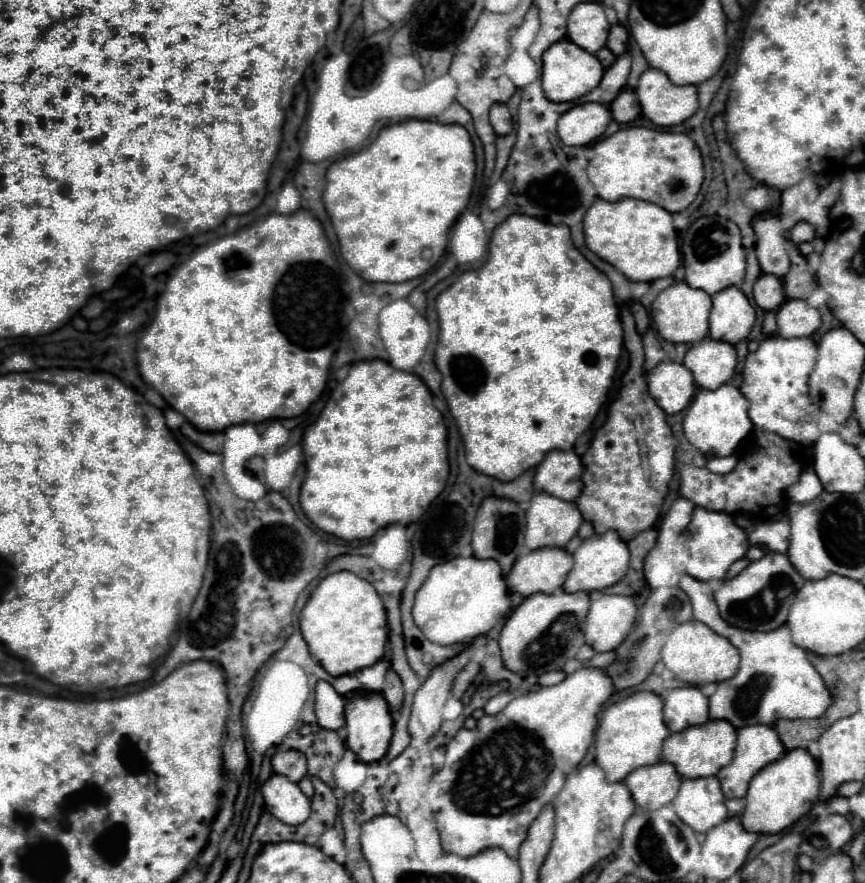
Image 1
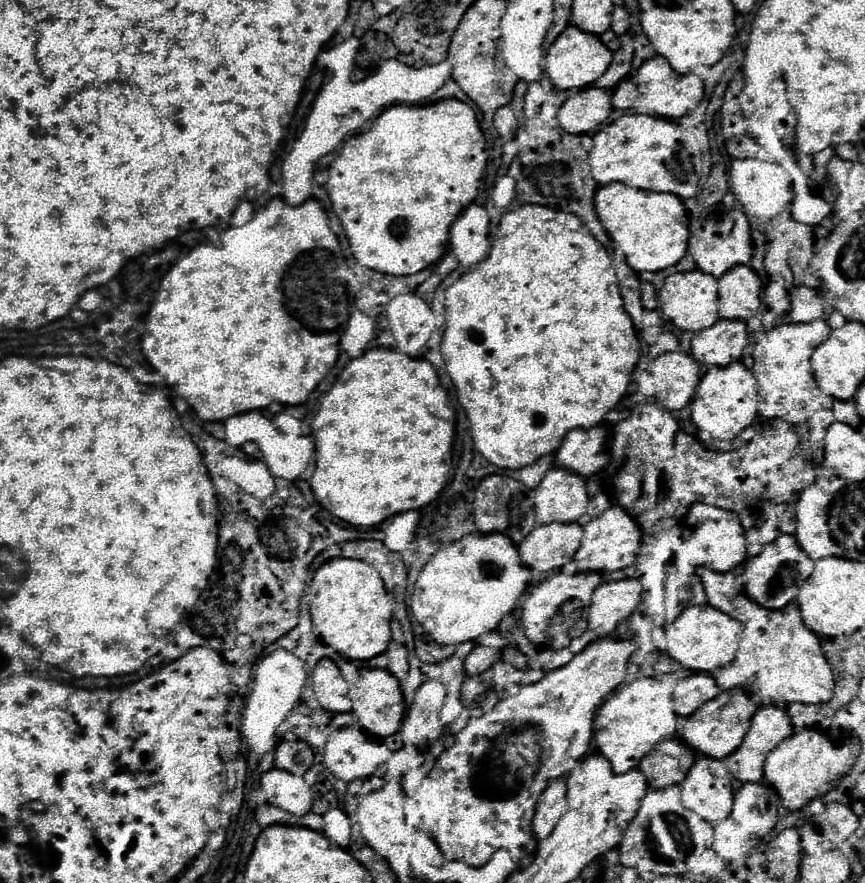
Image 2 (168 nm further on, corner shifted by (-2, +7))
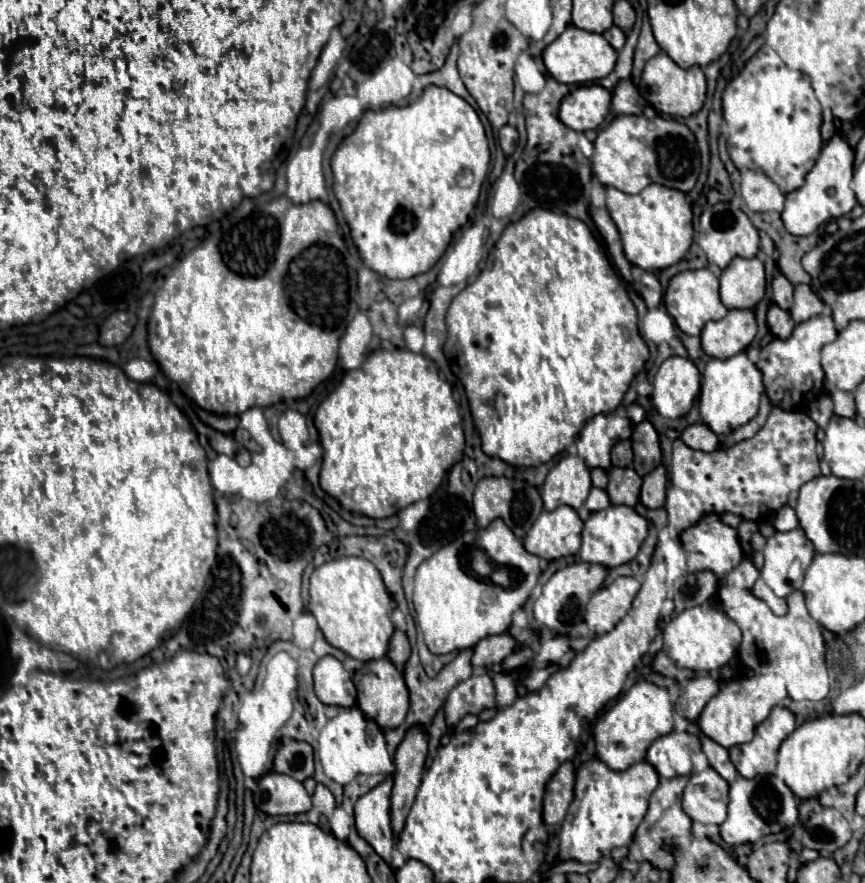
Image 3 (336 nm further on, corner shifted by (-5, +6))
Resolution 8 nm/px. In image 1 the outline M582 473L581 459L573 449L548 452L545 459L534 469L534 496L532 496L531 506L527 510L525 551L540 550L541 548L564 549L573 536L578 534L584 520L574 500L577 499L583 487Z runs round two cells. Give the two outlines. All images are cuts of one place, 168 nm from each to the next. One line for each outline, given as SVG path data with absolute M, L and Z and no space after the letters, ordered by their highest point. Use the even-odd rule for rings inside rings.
M553 450L534 469L534 493L546 492L563 501L574 502L583 483L583 465L580 457L572 450Z
M537 492L527 510L525 551L541 548L561 548L578 534L583 523L576 504L563 501L550 493Z

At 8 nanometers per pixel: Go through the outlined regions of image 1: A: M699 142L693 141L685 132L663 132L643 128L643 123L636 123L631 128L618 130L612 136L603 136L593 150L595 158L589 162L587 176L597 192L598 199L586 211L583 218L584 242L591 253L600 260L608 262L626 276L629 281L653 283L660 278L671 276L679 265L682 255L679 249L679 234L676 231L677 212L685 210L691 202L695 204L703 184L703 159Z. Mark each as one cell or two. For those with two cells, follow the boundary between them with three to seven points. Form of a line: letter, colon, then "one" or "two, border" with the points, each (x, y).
A: two, border (598, 198), (615, 201), (623, 197), (634, 197), (652, 201), (675, 216)

